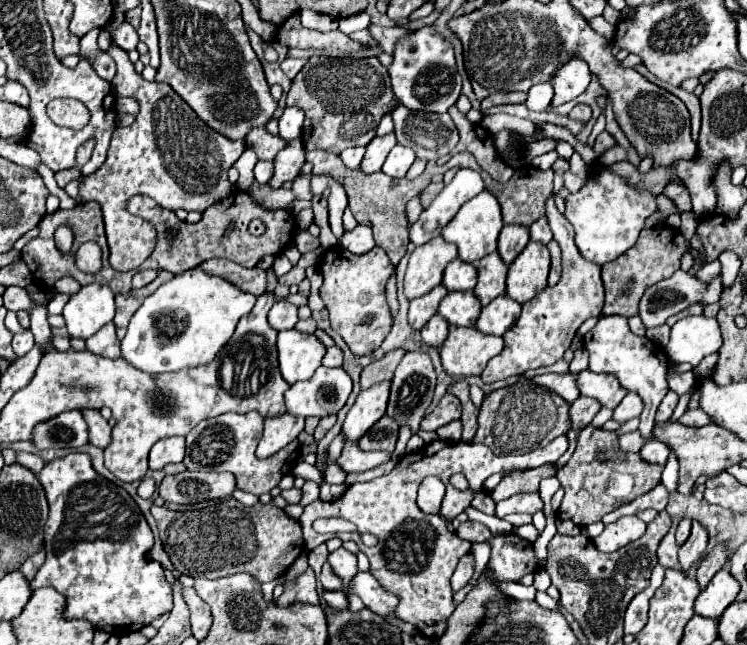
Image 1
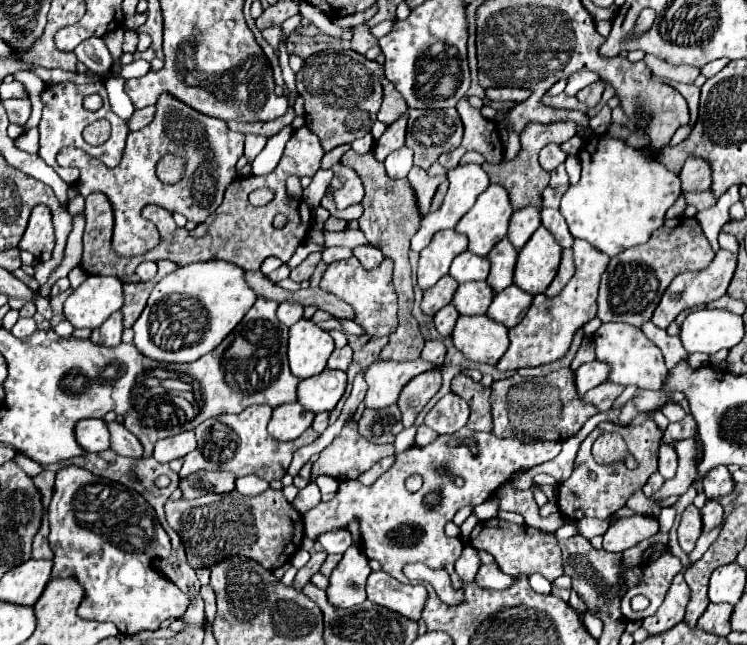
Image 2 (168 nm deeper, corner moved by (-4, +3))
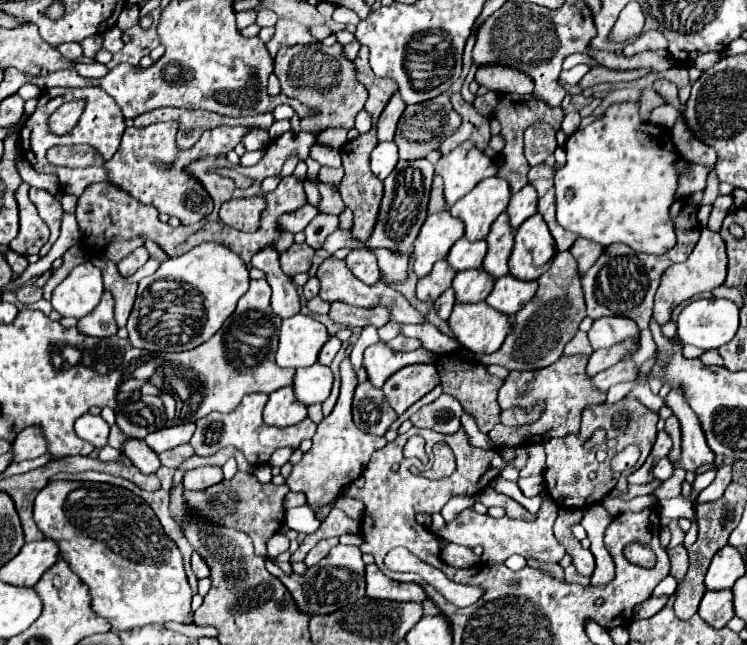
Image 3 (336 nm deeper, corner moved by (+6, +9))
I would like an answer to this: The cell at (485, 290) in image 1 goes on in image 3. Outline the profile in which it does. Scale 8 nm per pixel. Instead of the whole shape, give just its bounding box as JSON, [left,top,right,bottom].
[482,213,514,279]

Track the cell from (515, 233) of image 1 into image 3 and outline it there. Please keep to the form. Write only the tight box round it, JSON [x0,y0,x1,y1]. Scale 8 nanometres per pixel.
[506,185,538,229]

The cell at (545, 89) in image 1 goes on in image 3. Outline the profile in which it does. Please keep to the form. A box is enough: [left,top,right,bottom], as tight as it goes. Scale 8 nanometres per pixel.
[562,53,598,70]

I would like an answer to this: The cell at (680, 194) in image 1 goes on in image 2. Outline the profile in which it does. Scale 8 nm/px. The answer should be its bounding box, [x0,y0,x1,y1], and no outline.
[680,157,710,193]

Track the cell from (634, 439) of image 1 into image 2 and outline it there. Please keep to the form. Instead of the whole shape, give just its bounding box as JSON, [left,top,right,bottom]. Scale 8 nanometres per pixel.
[654,437,702,499]

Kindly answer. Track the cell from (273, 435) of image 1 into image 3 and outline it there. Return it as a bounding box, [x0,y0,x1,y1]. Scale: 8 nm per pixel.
[264,387,306,427]

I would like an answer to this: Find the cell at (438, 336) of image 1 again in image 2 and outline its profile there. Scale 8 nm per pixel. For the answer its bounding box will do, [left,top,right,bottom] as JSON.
[434,305,458,337]

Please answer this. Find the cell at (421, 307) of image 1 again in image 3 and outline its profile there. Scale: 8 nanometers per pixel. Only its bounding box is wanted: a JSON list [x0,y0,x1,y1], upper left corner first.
[416,261,456,301]

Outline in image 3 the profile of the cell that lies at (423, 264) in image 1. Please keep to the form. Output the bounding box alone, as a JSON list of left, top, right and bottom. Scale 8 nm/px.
[414,211,464,277]

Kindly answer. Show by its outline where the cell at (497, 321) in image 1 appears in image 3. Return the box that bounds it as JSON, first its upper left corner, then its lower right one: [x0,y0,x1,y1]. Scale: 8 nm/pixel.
[486,275,538,317]

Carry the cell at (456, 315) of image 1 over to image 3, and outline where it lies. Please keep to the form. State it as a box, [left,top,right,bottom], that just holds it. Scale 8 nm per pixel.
[452,269,496,303]

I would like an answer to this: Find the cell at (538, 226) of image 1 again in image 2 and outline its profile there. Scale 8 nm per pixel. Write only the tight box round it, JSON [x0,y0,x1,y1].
[542,209,572,247]

